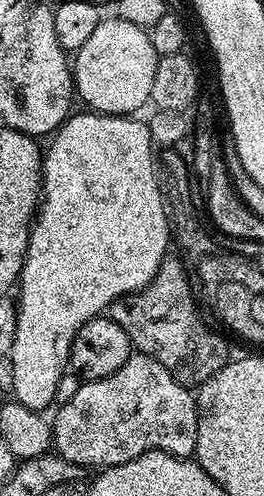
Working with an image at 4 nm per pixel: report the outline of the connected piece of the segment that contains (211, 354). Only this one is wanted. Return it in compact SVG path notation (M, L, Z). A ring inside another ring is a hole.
M168 254L161 261L157 273L139 291L123 295L111 302L109 317L125 329L132 348L138 354L153 357L172 377L184 385L204 383L229 362L227 343L215 331L210 331L199 316L195 295L191 292L191 279L187 267L175 256Z

